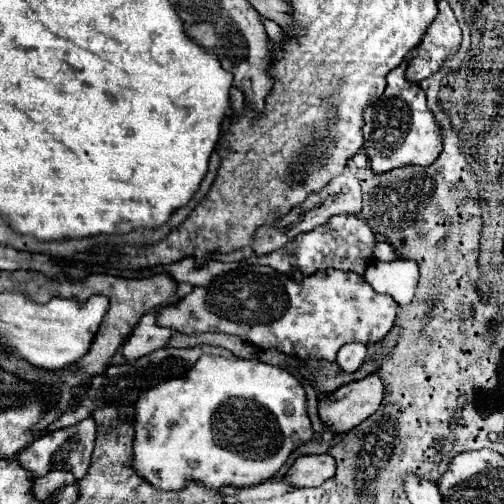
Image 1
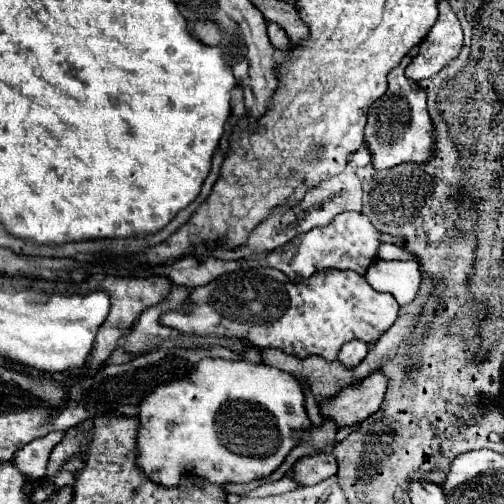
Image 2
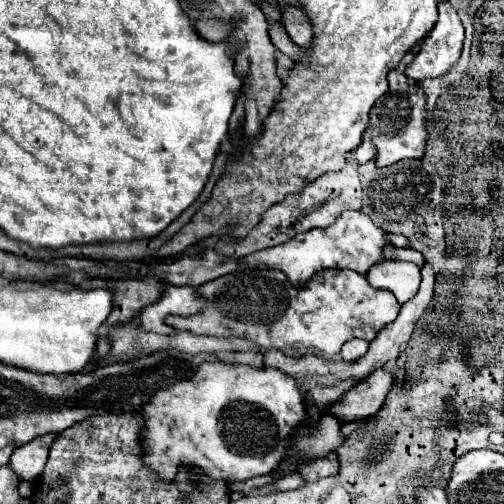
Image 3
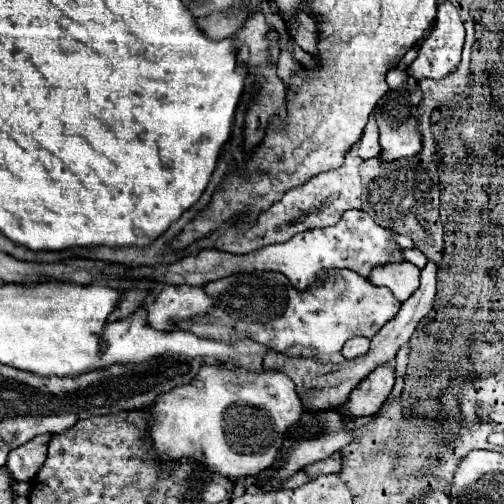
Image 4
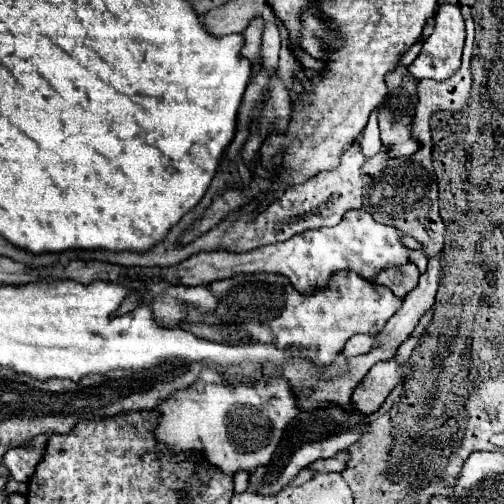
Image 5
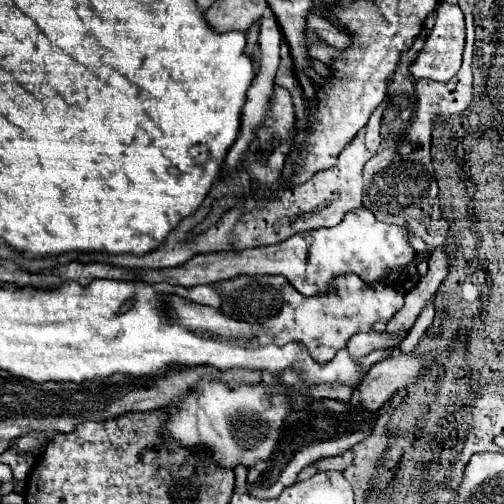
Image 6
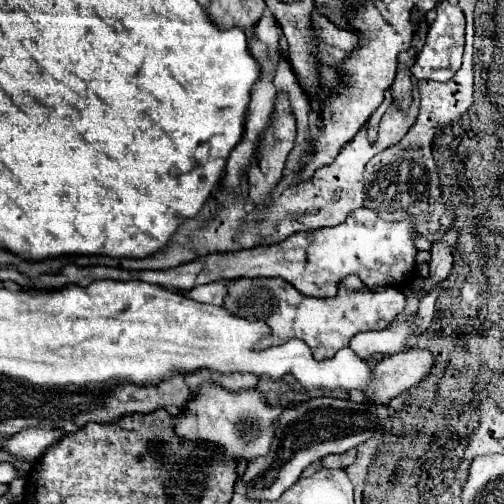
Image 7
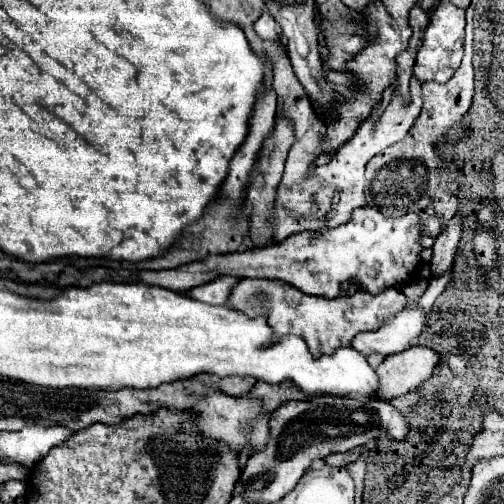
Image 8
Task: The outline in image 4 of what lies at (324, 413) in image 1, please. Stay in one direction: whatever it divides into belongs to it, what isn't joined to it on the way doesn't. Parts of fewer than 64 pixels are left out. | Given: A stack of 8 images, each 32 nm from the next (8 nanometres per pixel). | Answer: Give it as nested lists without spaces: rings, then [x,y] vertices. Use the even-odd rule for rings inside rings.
[[[378,366],[348,396],[346,404],[336,406],[344,416],[372,416],[380,410],[394,388],[396,372],[392,366]]]

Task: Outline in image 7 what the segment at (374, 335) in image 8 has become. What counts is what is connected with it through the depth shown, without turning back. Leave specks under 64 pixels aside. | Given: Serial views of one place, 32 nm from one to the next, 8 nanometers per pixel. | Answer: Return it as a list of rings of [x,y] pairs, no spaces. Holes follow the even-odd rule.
[[[412,316],[412,318],[396,322],[390,330],[384,328],[380,332],[360,332],[350,340],[348,348],[360,358],[368,358],[374,352],[396,354],[404,350],[406,340],[412,336],[416,328],[416,322],[418,322],[418,316]]]

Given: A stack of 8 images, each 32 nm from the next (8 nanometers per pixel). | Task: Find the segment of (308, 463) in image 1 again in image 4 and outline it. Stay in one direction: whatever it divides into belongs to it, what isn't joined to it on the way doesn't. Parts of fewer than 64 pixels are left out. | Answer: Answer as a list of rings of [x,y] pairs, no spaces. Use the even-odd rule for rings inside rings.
[[[336,452],[324,460],[318,460],[316,464],[308,464],[304,472],[308,472],[310,478],[316,478],[320,474],[338,474],[340,468],[342,468],[342,456]]]

